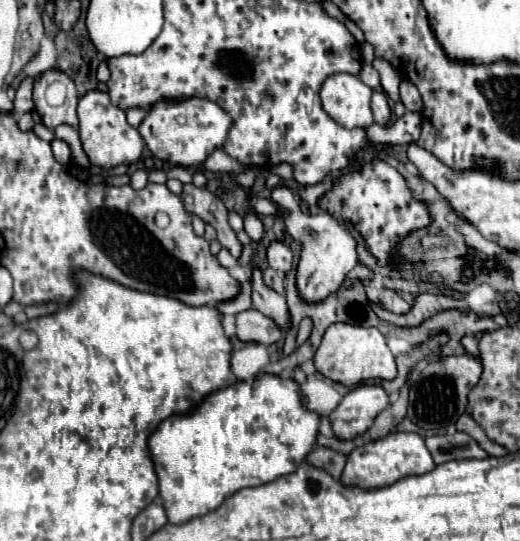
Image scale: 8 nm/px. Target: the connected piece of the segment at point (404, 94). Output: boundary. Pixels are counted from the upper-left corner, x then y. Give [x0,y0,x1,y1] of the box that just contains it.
[401,80,423,112]

